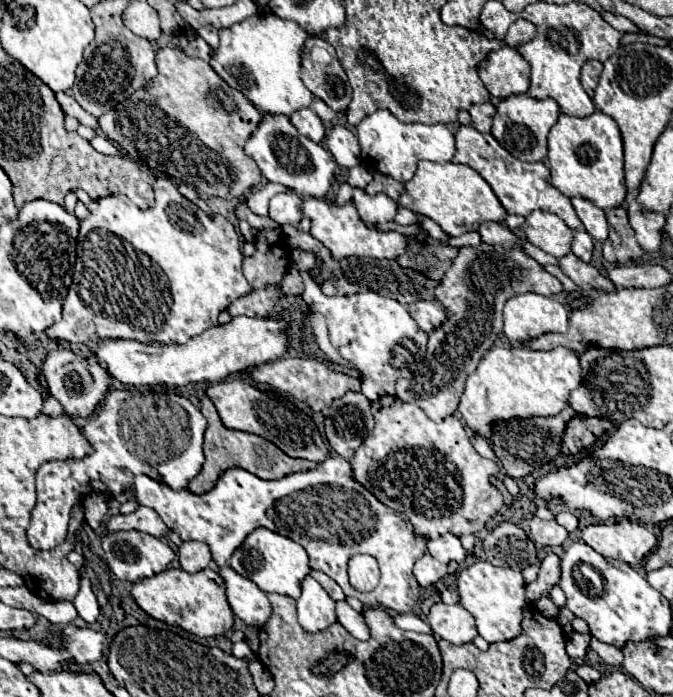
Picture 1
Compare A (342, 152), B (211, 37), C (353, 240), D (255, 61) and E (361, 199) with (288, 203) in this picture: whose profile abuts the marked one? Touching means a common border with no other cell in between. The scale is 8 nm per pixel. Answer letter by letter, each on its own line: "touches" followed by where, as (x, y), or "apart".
A: apart
B: apart
C: touches (302, 208)
D: apart
E: apart

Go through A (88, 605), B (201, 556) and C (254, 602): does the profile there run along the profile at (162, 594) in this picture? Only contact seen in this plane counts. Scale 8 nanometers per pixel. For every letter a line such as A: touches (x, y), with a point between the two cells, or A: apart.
A: apart
B: touches (196, 571)
C: touches (224, 590)

